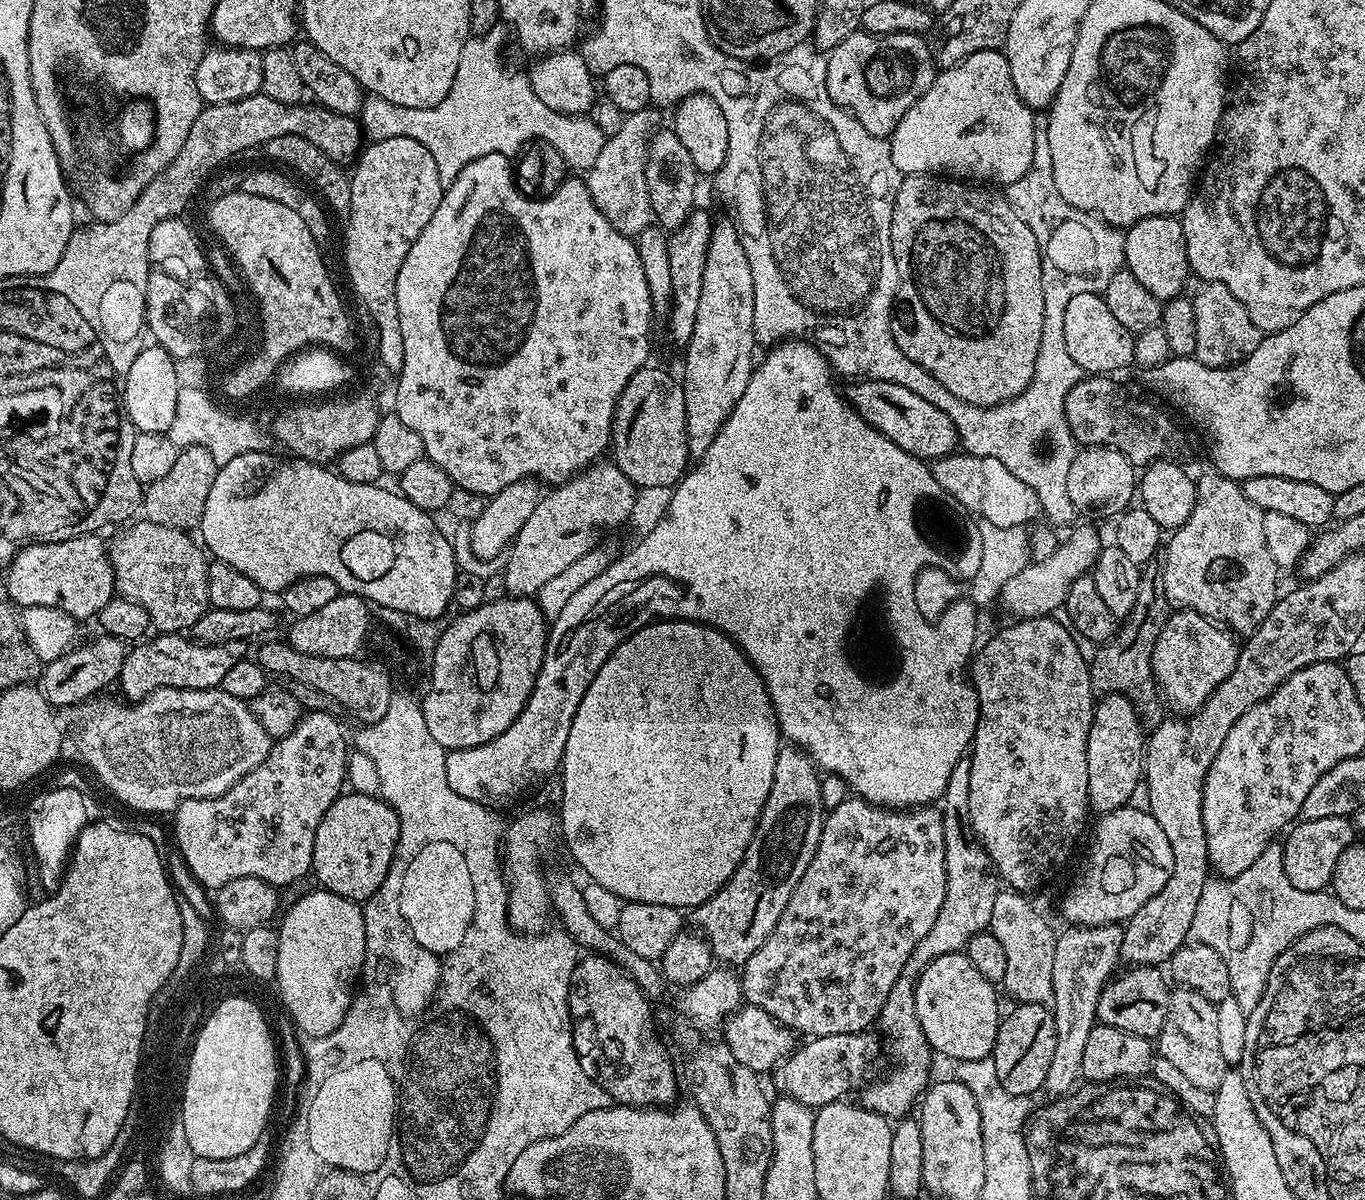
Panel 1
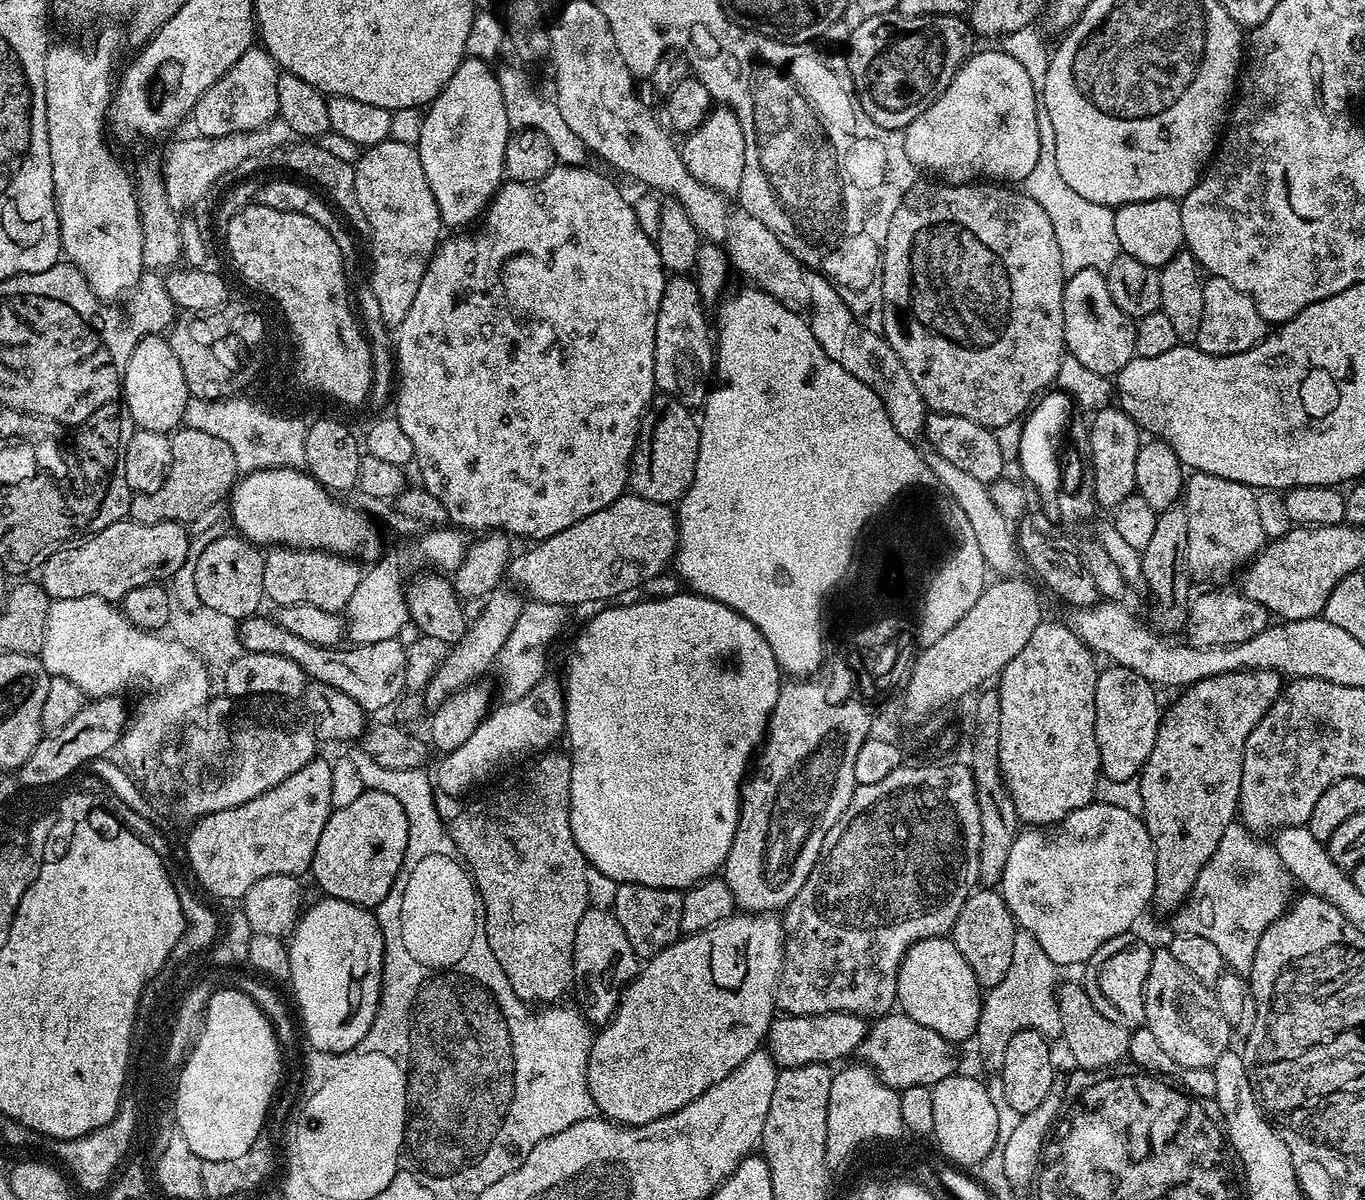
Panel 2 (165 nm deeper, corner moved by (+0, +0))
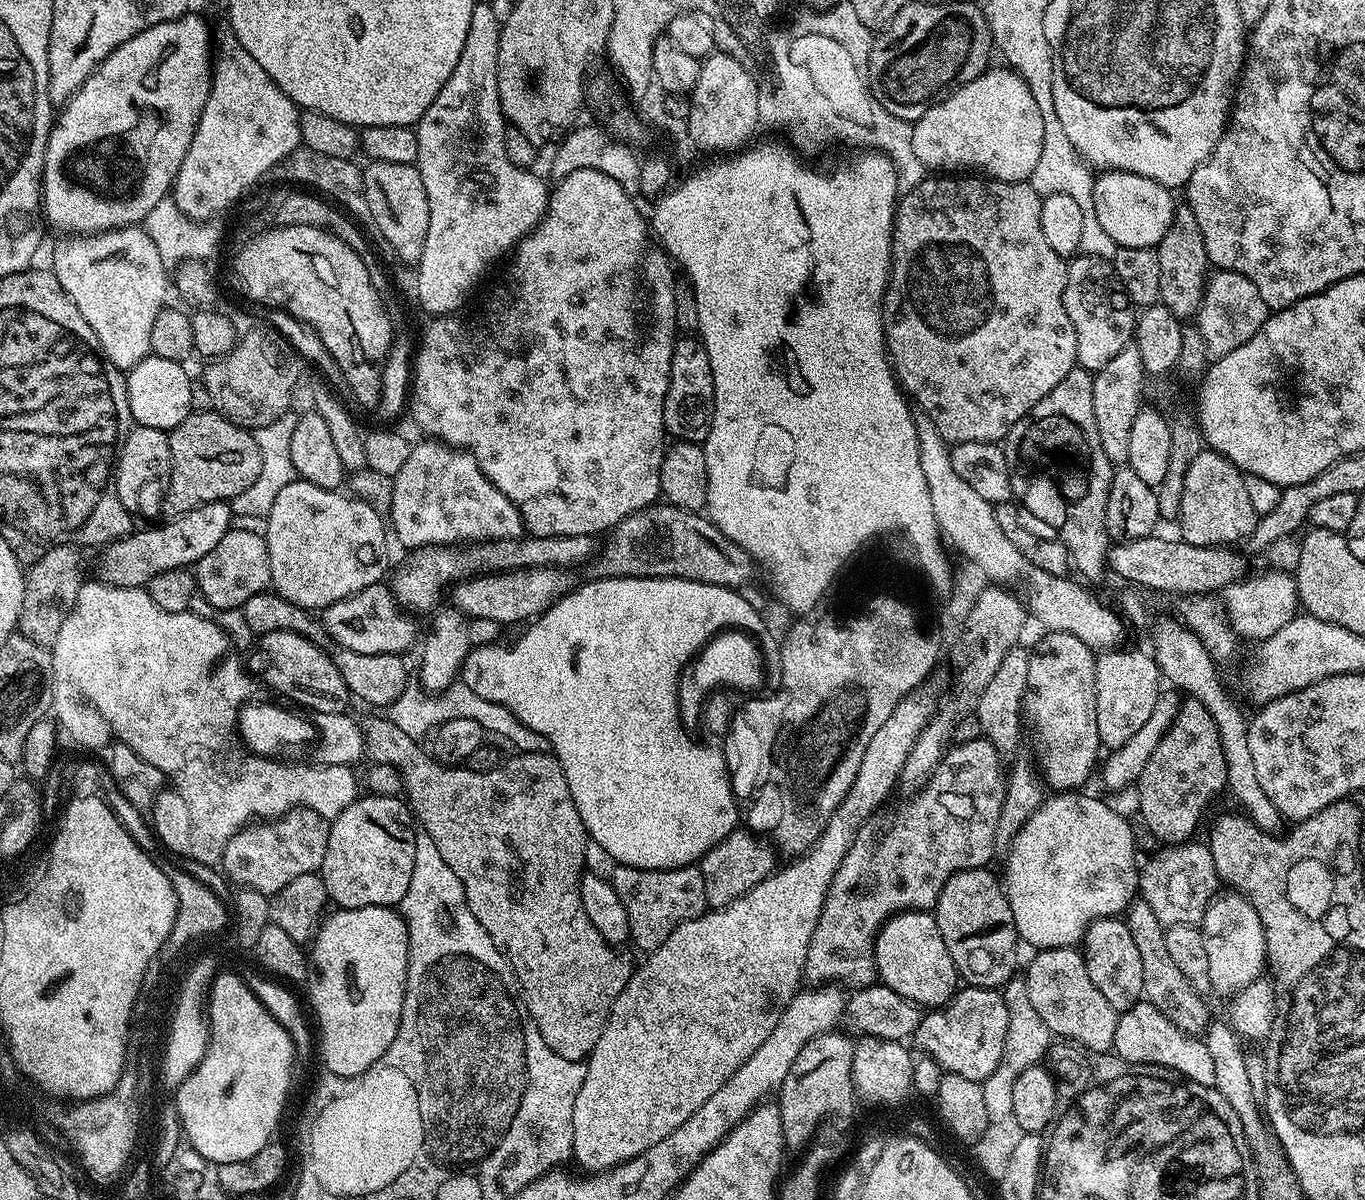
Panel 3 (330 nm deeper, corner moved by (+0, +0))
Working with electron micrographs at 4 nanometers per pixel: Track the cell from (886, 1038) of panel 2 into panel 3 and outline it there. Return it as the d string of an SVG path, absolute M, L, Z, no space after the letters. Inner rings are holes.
M964 986L943 1008L929 1011L921 1019L914 1043L923 1055L937 1060L945 1073L983 1082L1004 1063L1009 1022L1008 1003L999 991Z

